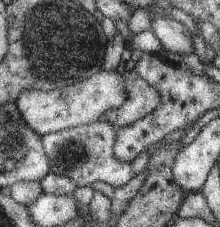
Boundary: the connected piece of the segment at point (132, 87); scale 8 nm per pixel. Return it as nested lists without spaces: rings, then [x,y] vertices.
[[[134,70],[122,73],[127,98],[121,106],[103,114],[101,120],[109,121],[113,128],[124,127],[138,121],[160,105],[160,94]]]

